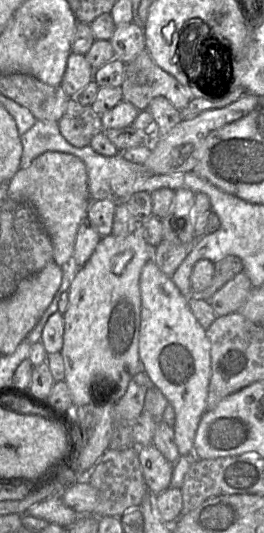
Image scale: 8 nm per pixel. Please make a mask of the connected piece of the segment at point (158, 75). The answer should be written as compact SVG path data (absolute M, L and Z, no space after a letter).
M147 49L141 51L131 62L126 63L121 90L123 100L132 103L139 111L146 110L151 100L158 96L165 97L180 111L192 99L190 92L174 76L155 63Z

